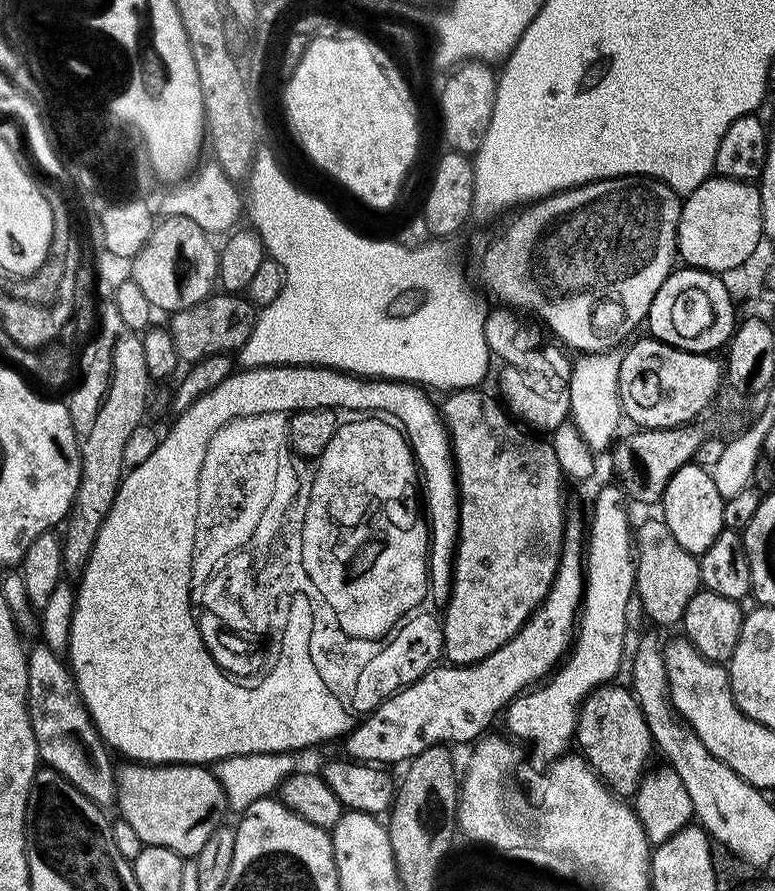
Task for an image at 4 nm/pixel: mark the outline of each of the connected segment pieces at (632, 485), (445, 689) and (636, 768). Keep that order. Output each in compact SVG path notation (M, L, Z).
M716 411L678 427L641 429L635 431L624 444L617 443L612 450L612 460L624 494L631 501L633 499L646 506L657 505L663 499L669 478L682 466L691 463L703 444L714 439L727 442L745 430L746 418L742 415Z
M569 515L564 522L564 545L560 551L560 561L558 562L558 570L554 574L554 582L550 586L550 590L546 594L546 598L540 603L536 609L532 612L532 617L523 624L523 626L518 630L518 634L514 634L514 638L510 638L506 642L506 646L502 646L498 650L494 650L494 654L487 656L485 660L480 660L477 664L466 664L463 666L433 666L428 672L422 674L417 681L413 684L406 685L401 688L399 692L393 693L392 696L386 697L386 699L381 702L381 704L374 709L372 712L367 713L363 717L364 720L355 725L347 733L346 739L343 741L344 748L349 757L357 762L371 762L376 766L391 766L390 764L400 764L403 765L412 759L413 756L422 754L424 750L428 747L432 747L435 744L447 745L451 742L453 745L458 743L473 743L480 739L481 736L485 735L489 731L488 728L496 720L496 715L503 713L507 709L508 705L520 695L521 692L529 691L533 686L541 683L563 661L564 657L568 655L573 643L574 643L574 633L578 627L578 613L580 610L580 605L584 599L584 566L586 563L586 524L585 521L580 521L578 517Z
M616 682L601 684L584 699L574 740L577 745L580 743L579 751L608 789L621 798L632 798L649 767L648 759L654 755L654 745L639 702L627 687L618 685Z

